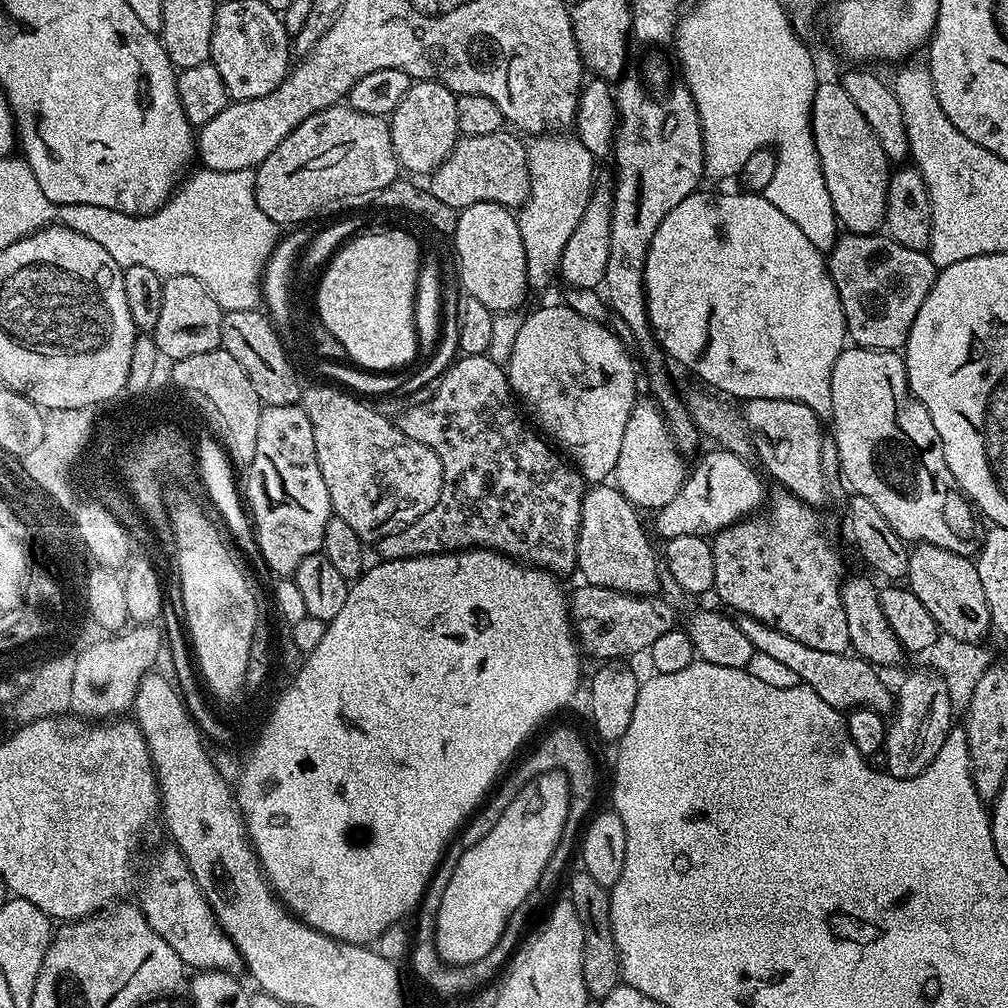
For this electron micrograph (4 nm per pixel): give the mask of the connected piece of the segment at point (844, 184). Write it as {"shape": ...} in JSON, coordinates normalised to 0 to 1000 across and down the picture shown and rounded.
{"shape":[[[831,81],[811,82],[806,102],[806,132],[815,177],[819,177],[819,188],[823,188],[823,200],[832,225],[856,234],[872,231],[879,212],[883,160],[875,145],[871,145],[867,129],[863,129],[851,105],[847,105]]]}

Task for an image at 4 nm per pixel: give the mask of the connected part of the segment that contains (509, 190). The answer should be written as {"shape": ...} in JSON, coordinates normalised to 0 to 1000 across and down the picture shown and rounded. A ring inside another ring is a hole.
{"shape":[[[504,129],[474,135],[456,135],[446,153],[428,172],[423,187],[432,196],[450,207],[465,206],[474,200],[490,200],[499,206],[512,208],[524,199],[526,169],[524,149],[515,134]]]}

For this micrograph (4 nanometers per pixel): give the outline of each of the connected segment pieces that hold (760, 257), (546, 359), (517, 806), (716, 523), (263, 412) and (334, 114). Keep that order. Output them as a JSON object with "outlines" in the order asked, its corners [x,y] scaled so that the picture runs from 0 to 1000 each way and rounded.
{"outlines":[[[[686,190],[661,216],[657,216],[657,224],[649,232],[649,240],[641,252],[641,268],[639,269],[639,290],[643,294],[643,318],[651,340],[667,353],[679,365],[684,365],[694,377],[703,381],[703,386],[717,391],[719,394],[731,393],[734,399],[748,395],[772,395],[773,397],[791,397],[800,403],[810,406],[810,412],[818,414],[825,406],[825,372],[827,359],[831,359],[834,349],[839,344],[839,326],[835,300],[831,296],[831,288],[821,271],[818,251],[813,250],[805,240],[800,240],[800,232],[770,207],[761,193],[743,190]]],[[[554,302],[554,304],[540,304],[521,314],[518,325],[514,329],[513,338],[510,339],[510,348],[502,362],[504,380],[517,400],[520,399],[519,404],[522,407],[524,405],[525,409],[531,414],[530,417],[534,421],[532,423],[538,426],[539,432],[568,458],[571,466],[585,480],[600,479],[610,469],[614,447],[617,446],[618,428],[621,427],[625,407],[628,406],[633,395],[629,365],[624,353],[626,353],[624,348],[602,322],[586,319],[563,303]]],[[[555,764],[535,767],[527,771],[512,789],[510,796],[506,796],[506,800],[498,804],[498,812],[490,815],[490,823],[486,823],[486,827],[482,827],[478,835],[470,835],[461,840],[450,867],[439,884],[438,895],[433,908],[433,941],[441,956],[459,957],[474,954],[482,950],[486,942],[492,940],[504,912],[534,879],[542,857],[547,853],[555,832],[558,831],[564,800],[563,769]]],[[[708,446],[710,448],[702,448],[690,460],[690,465],[686,465],[685,471],[680,475],[679,481],[673,486],[673,490],[669,490],[669,494],[665,494],[665,498],[661,498],[661,502],[650,505],[651,512],[651,528],[650,531],[656,537],[665,534],[677,534],[677,530],[688,530],[705,534],[717,524],[723,524],[725,520],[730,520],[733,516],[745,513],[751,507],[750,504],[759,499],[758,480],[754,477],[755,469],[745,464],[743,457],[736,453],[730,453],[729,450],[719,448],[717,446]]],[[[297,400],[290,402],[259,404],[256,415],[256,446],[252,446],[252,458],[244,465],[246,477],[241,477],[240,488],[244,493],[244,503],[248,509],[254,537],[262,555],[265,566],[275,567],[278,573],[286,573],[293,568],[296,558],[304,550],[318,547],[321,542],[323,518],[331,511],[327,498],[327,486],[315,466],[315,450],[312,446],[312,427],[308,415],[304,415]]],[[[340,102],[319,109],[284,133],[284,137],[272,145],[268,154],[254,164],[256,208],[260,208],[264,216],[270,217],[277,224],[297,224],[310,220],[308,218],[319,213],[324,206],[331,205],[336,198],[349,198],[352,194],[368,195],[398,174],[399,168],[391,153],[392,144],[387,133],[387,122],[380,115],[359,113]]]]}

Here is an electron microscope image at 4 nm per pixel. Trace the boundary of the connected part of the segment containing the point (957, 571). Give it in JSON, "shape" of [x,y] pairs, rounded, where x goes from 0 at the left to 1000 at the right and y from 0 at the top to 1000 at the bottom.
{"shape":[[[909,540],[901,549],[899,582],[923,605],[934,628],[967,639],[985,622],[967,555],[935,546],[935,542]]]}

